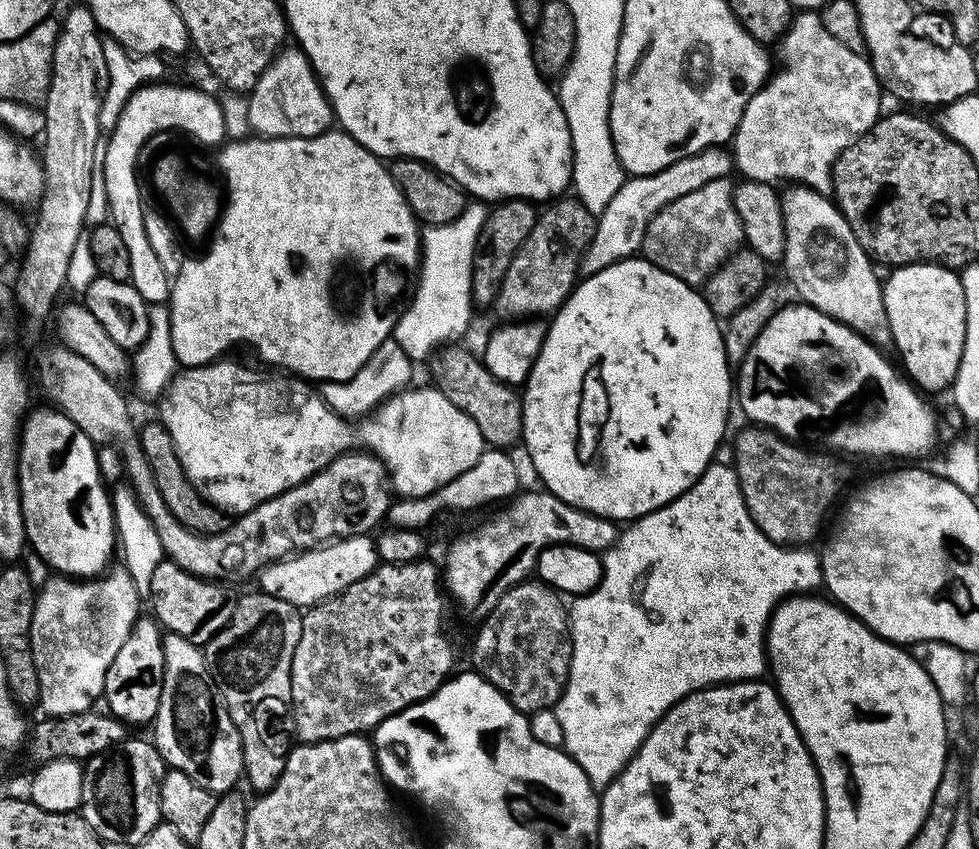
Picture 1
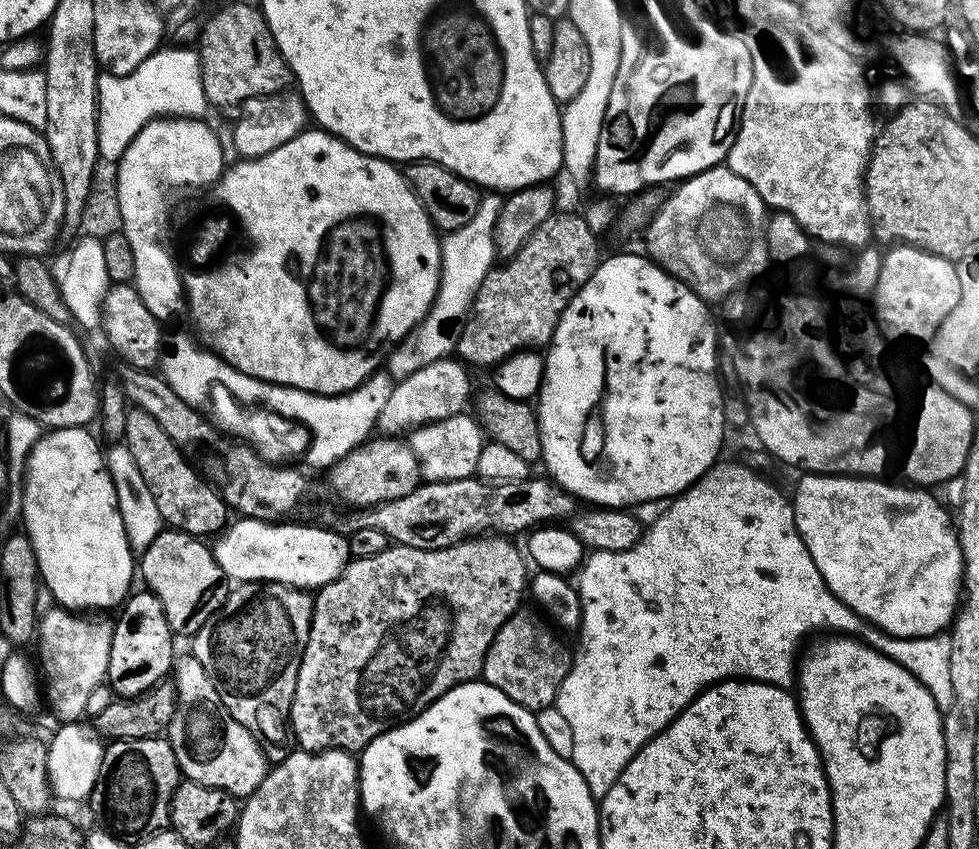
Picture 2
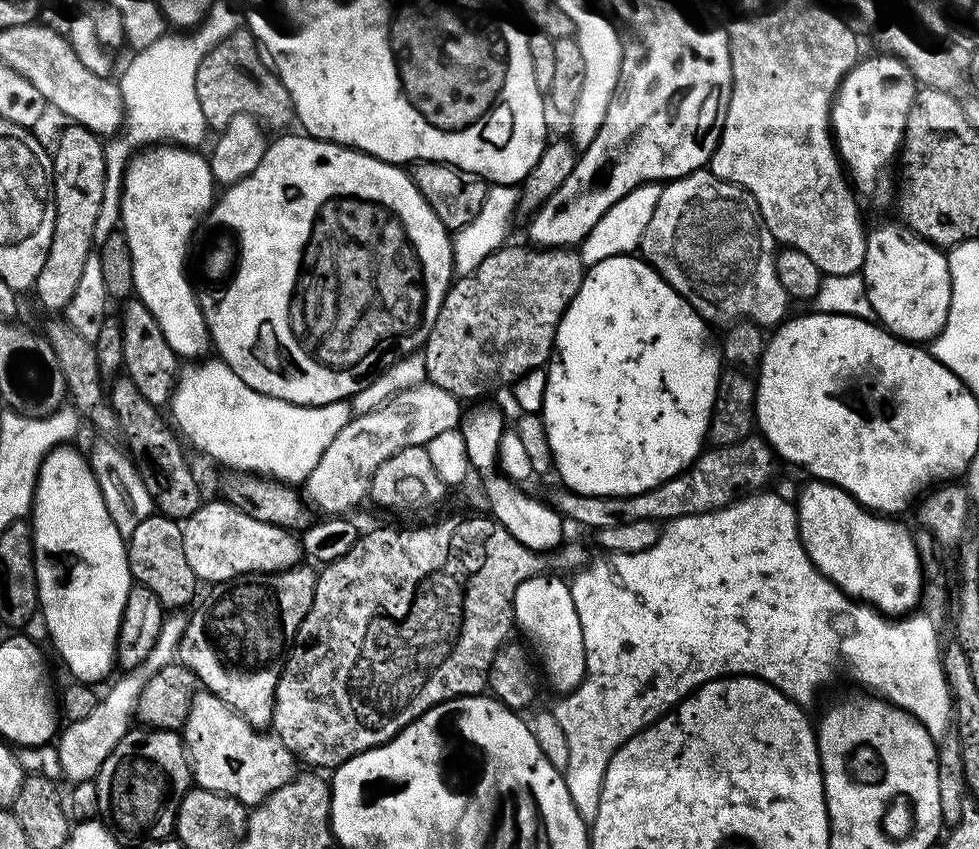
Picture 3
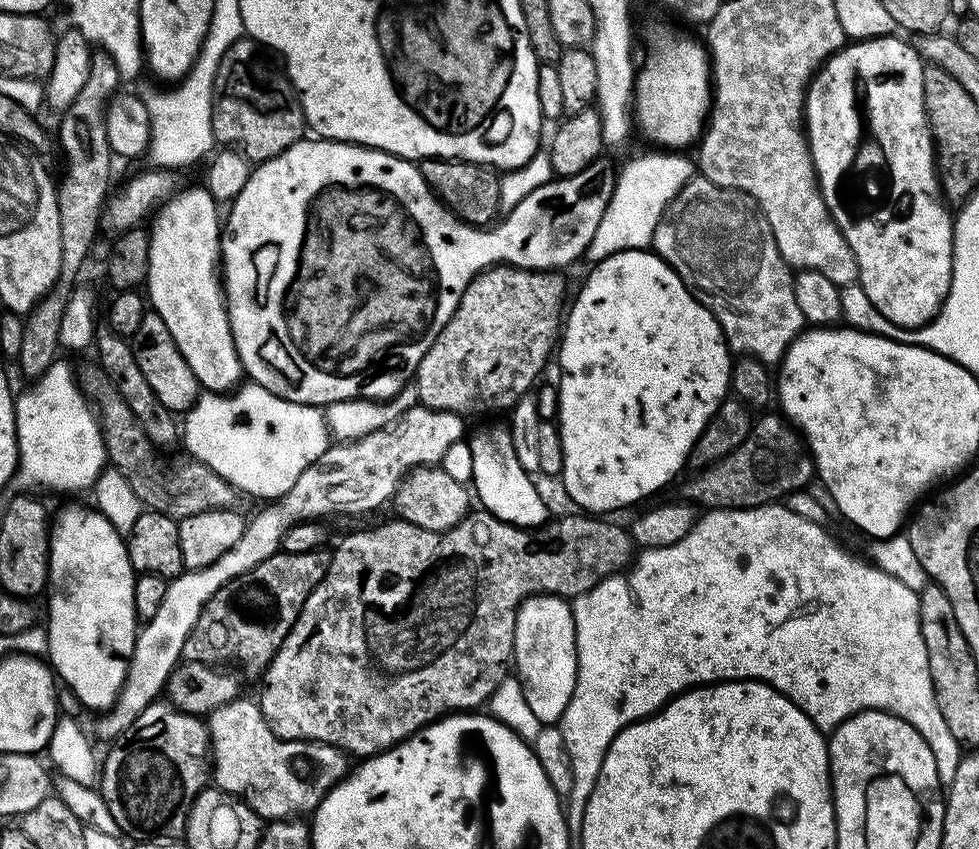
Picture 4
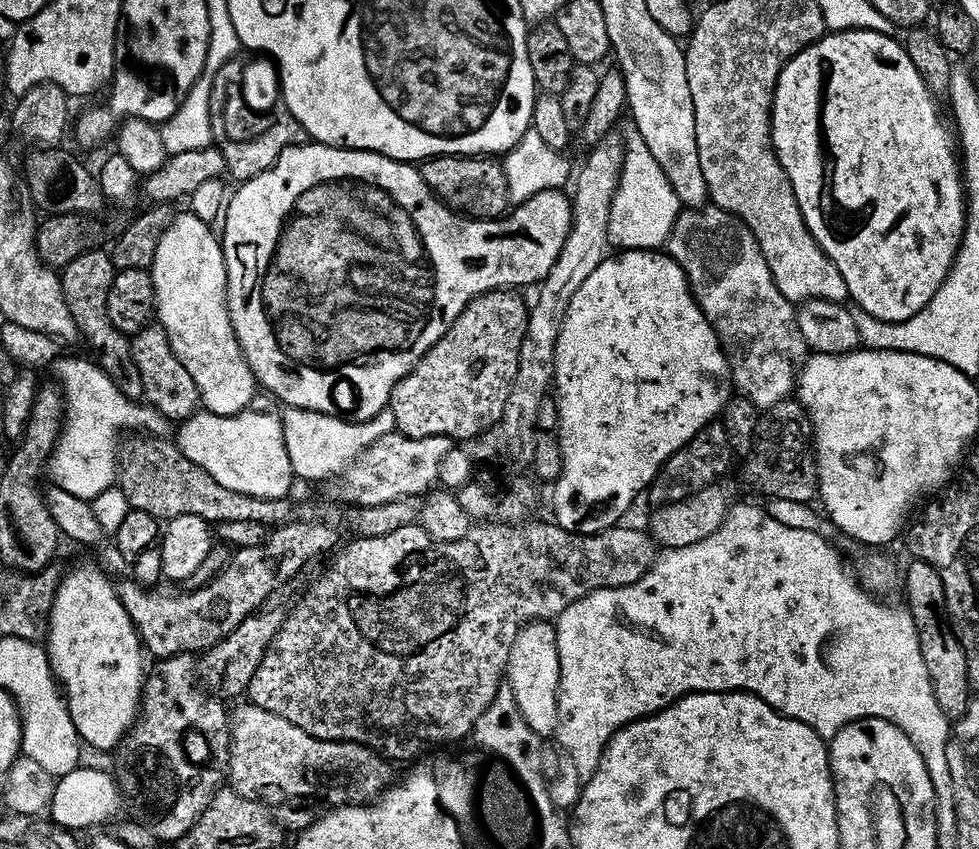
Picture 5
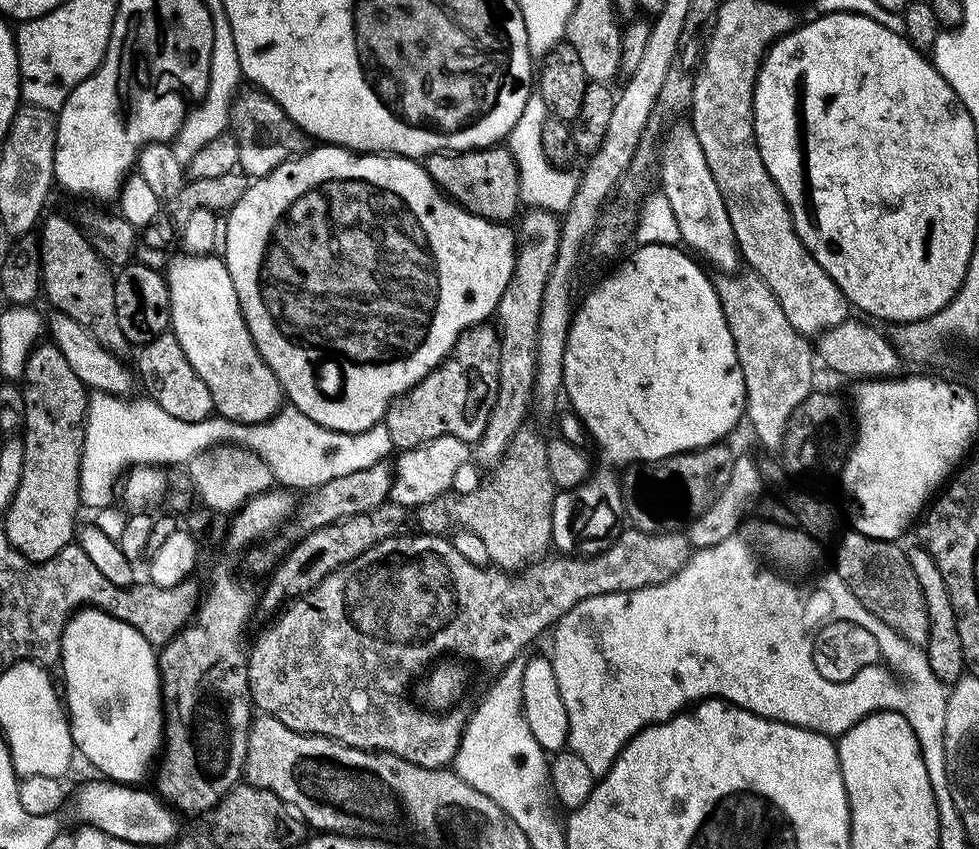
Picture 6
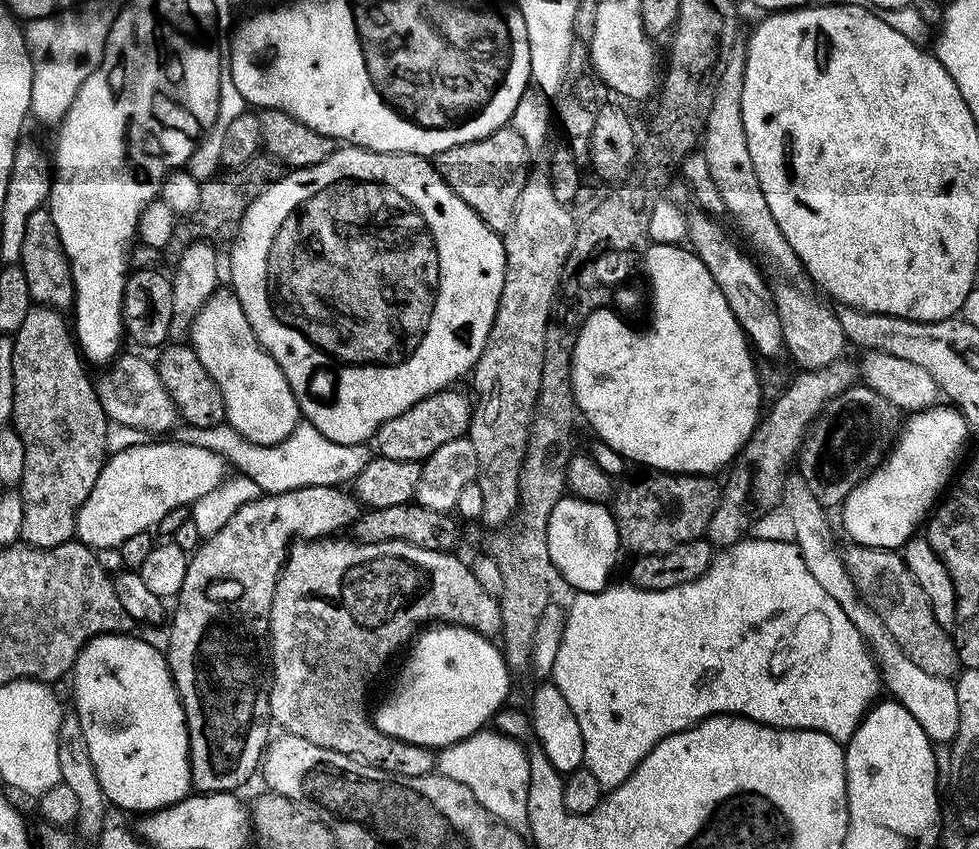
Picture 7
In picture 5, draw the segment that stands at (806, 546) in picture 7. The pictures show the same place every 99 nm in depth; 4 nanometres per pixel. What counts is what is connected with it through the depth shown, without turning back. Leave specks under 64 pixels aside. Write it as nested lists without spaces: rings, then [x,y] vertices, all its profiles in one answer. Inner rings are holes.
[[[685,207],[677,216],[672,233],[668,235],[666,252],[687,276],[696,303],[700,305],[708,323],[716,329],[720,347],[724,349],[724,359],[728,362],[731,383],[733,380],[740,391],[737,393],[758,410],[789,399],[796,383],[798,365],[809,355],[810,349],[796,329],[796,308],[793,301],[787,300],[772,281],[772,275],[752,231],[723,208]]]

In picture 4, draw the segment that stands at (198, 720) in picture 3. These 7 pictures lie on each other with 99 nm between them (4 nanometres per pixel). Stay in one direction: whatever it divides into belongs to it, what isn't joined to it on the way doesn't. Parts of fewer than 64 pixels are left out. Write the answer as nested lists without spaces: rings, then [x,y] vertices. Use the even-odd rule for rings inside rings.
[[[235,703],[224,704],[215,708],[206,720],[210,733],[210,760],[214,765],[214,784],[220,791],[242,798],[244,803],[265,821],[283,819],[289,814],[304,814],[300,812],[311,813],[325,792],[329,792],[336,785],[337,779],[349,771],[349,757],[340,749],[329,744],[317,744],[315,740],[284,740],[275,736],[267,720],[258,719],[255,711],[243,716],[242,713],[236,712],[236,707]]]

